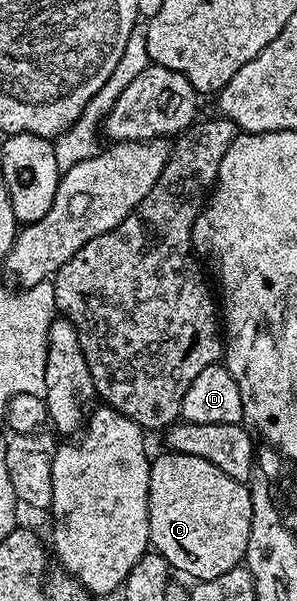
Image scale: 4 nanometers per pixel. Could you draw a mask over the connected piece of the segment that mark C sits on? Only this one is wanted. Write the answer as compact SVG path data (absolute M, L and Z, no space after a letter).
M163 450L159 457L152 459L149 474L150 547L160 552L176 573L184 572L195 582L217 578L225 570L240 567L247 555L249 530L253 526L252 489L247 487L244 481L229 478L213 462L205 462L205 458Z

